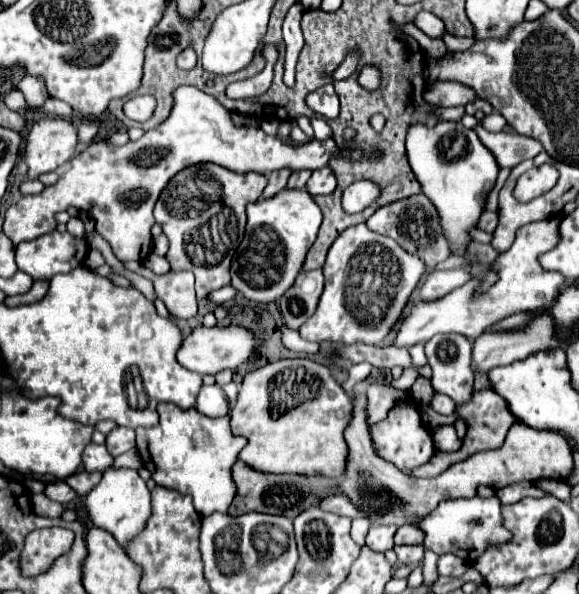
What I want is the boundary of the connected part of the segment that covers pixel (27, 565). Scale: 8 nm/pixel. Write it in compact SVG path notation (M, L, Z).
M49 527L31 531L25 539L25 549L21 553L23 575L37 575L49 567L53 559L69 551L73 543L73 531L63 527Z

